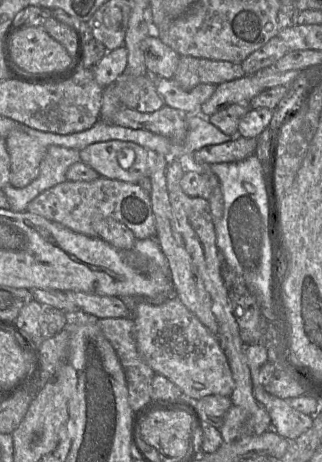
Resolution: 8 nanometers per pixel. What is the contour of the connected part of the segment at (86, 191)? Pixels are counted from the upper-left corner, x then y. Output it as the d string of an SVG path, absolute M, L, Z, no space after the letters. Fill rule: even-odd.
M101 176L90 182L67 180L39 194L28 204L26 211L90 237L97 237L94 223L111 218L127 226L137 240L156 238L156 221L150 193L145 192L138 183Z

